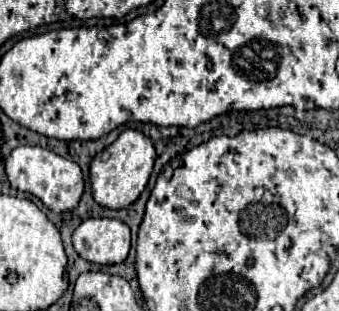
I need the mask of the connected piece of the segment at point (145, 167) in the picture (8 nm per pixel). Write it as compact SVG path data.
M125 129L109 147L97 153L91 161L91 191L93 199L107 209L123 209L131 205L145 189L153 171L155 147L149 137L137 129Z

